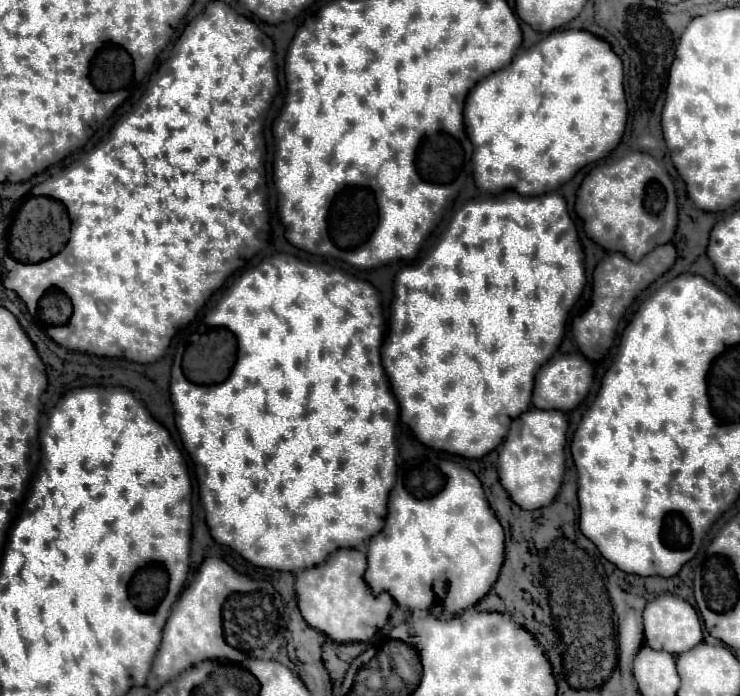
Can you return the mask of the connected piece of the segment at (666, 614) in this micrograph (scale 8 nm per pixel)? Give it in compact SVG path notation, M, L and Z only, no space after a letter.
M661 594L655 600L647 602L643 610L643 626L645 626L645 644L653 650L665 650L673 656L679 656L695 648L703 640L701 622L695 608L673 594Z

